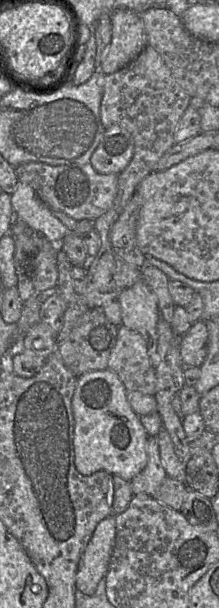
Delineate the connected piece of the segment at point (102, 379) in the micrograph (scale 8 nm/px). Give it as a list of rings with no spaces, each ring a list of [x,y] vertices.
[[[109,368],[78,376],[72,398],[74,416],[73,449],[76,469],[83,475],[106,471],[131,481],[147,465],[148,434],[131,408],[127,390]]]

